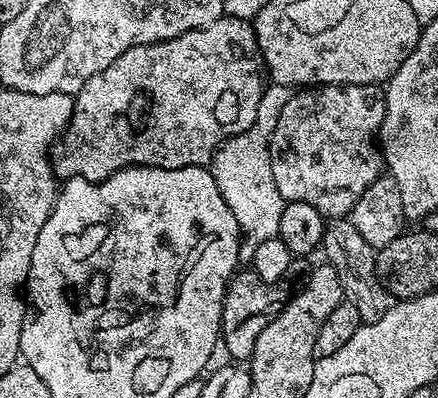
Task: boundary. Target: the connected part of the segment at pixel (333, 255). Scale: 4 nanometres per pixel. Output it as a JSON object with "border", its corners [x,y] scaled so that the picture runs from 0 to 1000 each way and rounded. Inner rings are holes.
{"border":[[[760,545],[744,565],[733,608],[742,656],[776,691],[783,756],[811,771],[829,814],[872,799],[900,761],[897,746],[865,706],[856,678],[858,631],[838,613],[792,545]]]}

